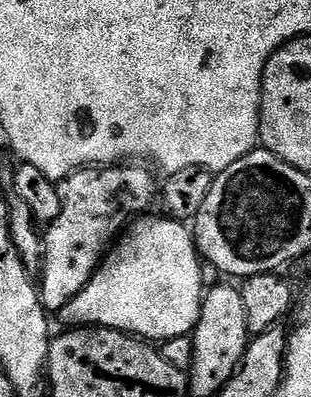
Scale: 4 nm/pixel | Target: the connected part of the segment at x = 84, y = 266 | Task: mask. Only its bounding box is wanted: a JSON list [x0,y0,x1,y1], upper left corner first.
[38,164,158,312]

